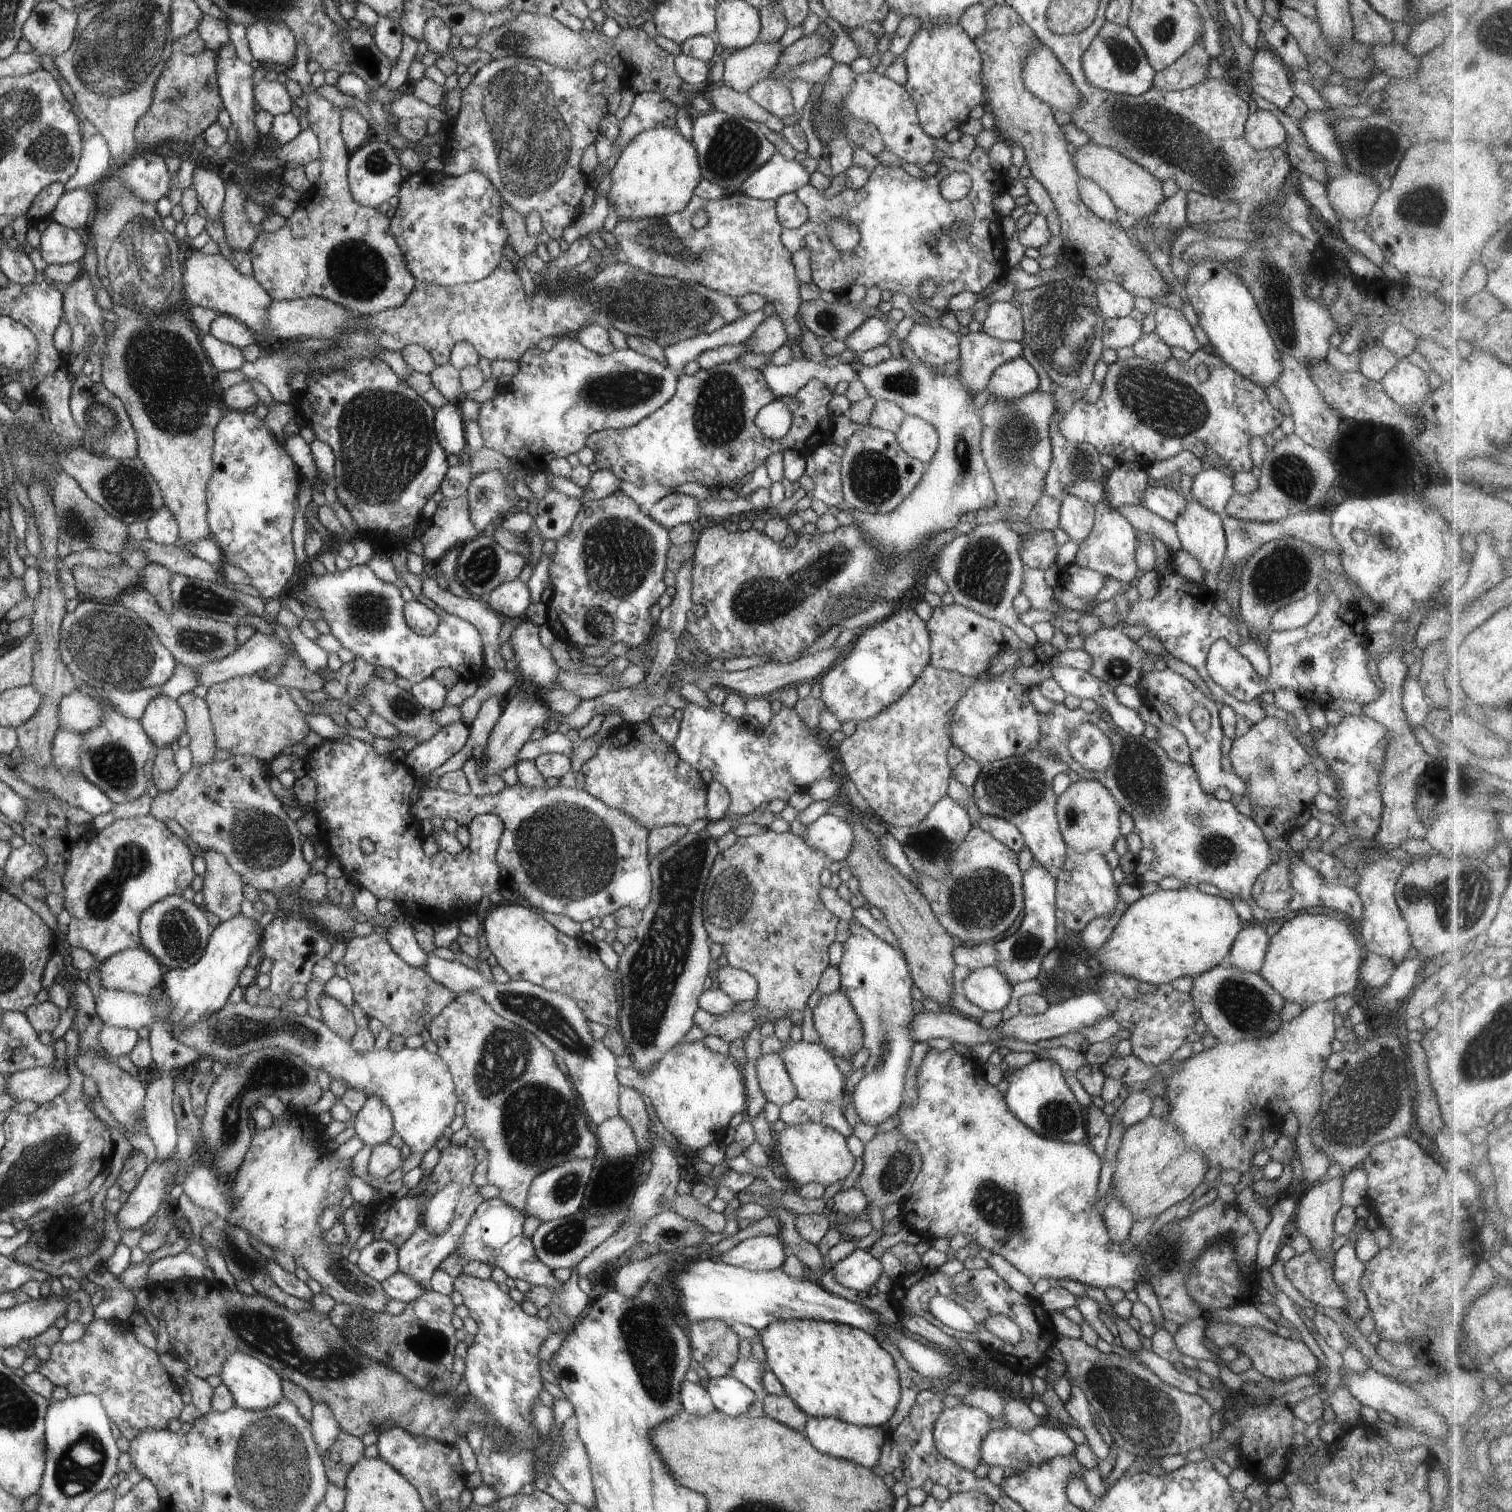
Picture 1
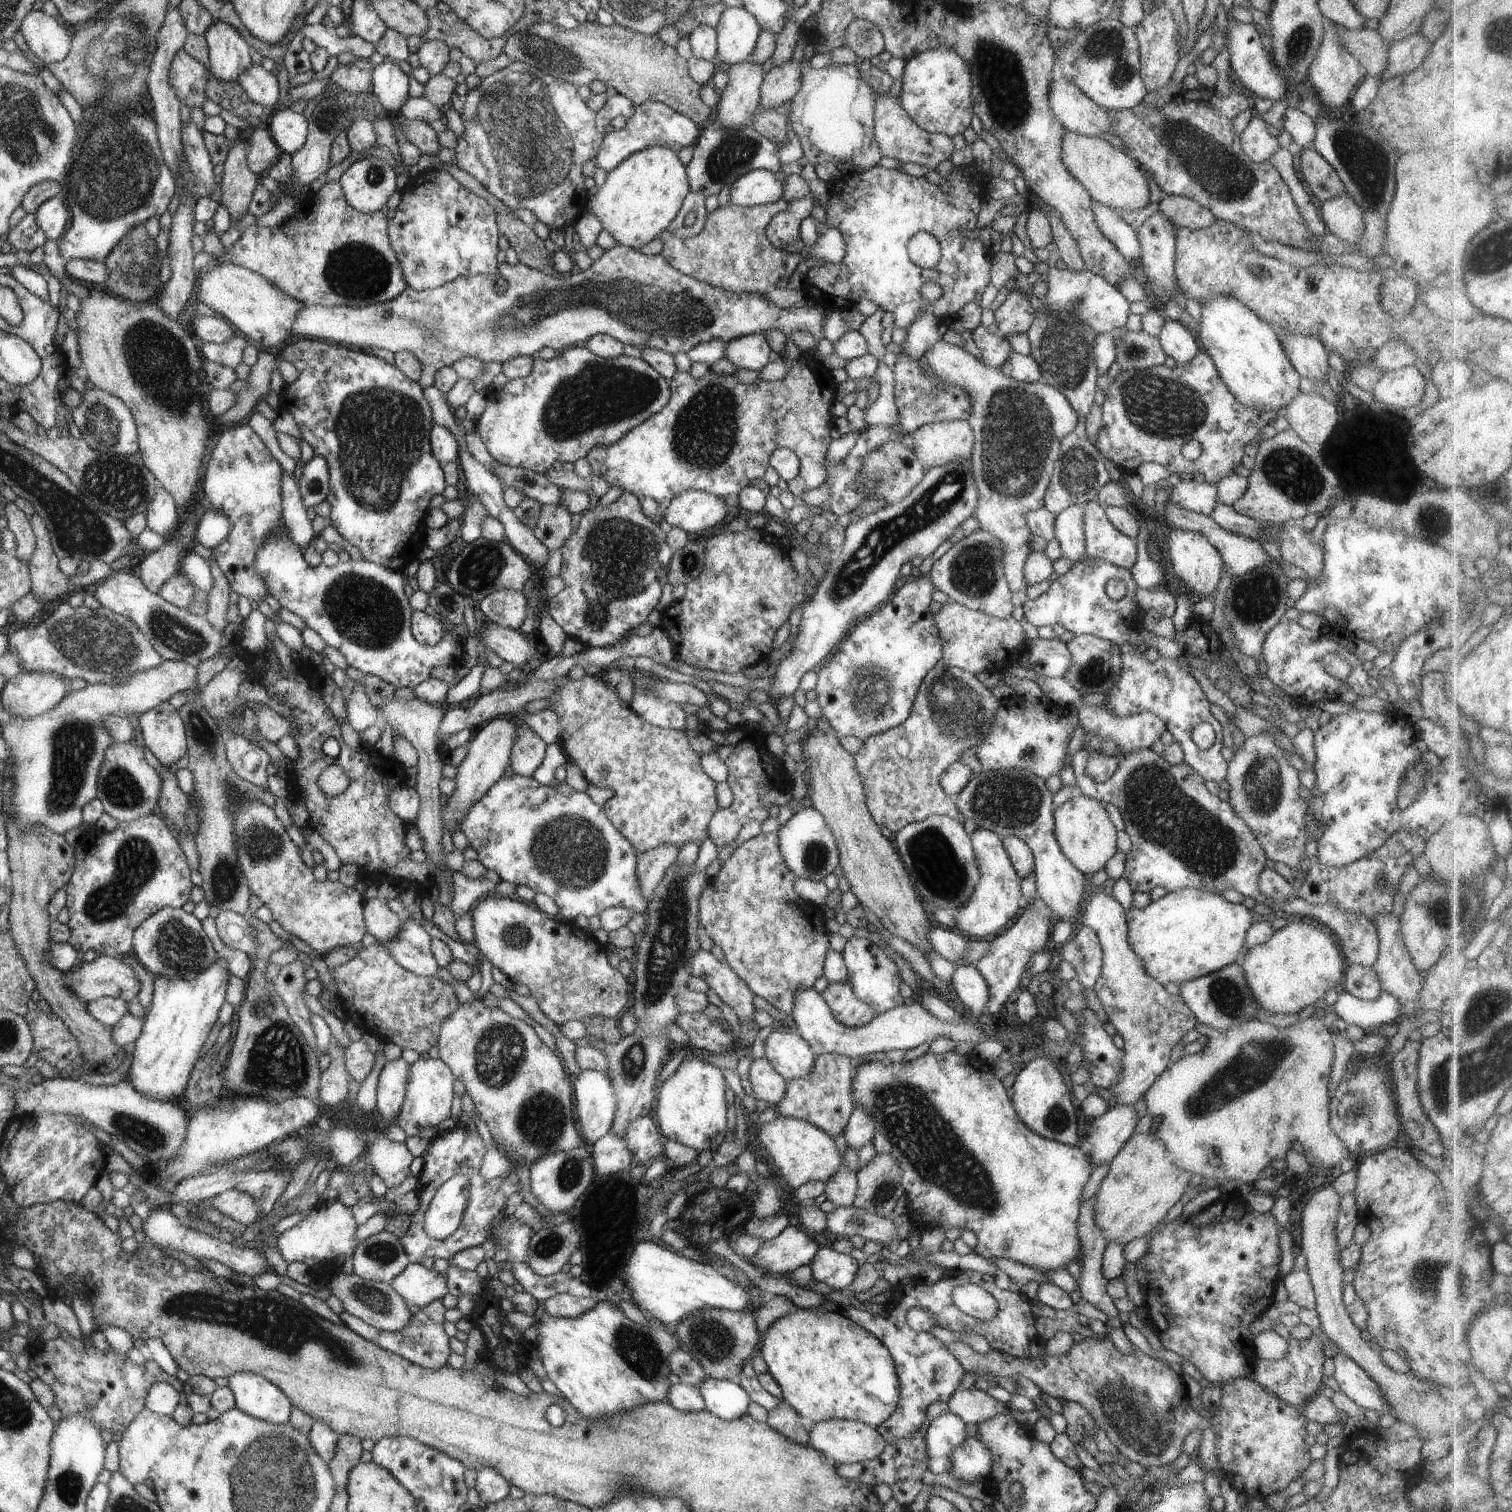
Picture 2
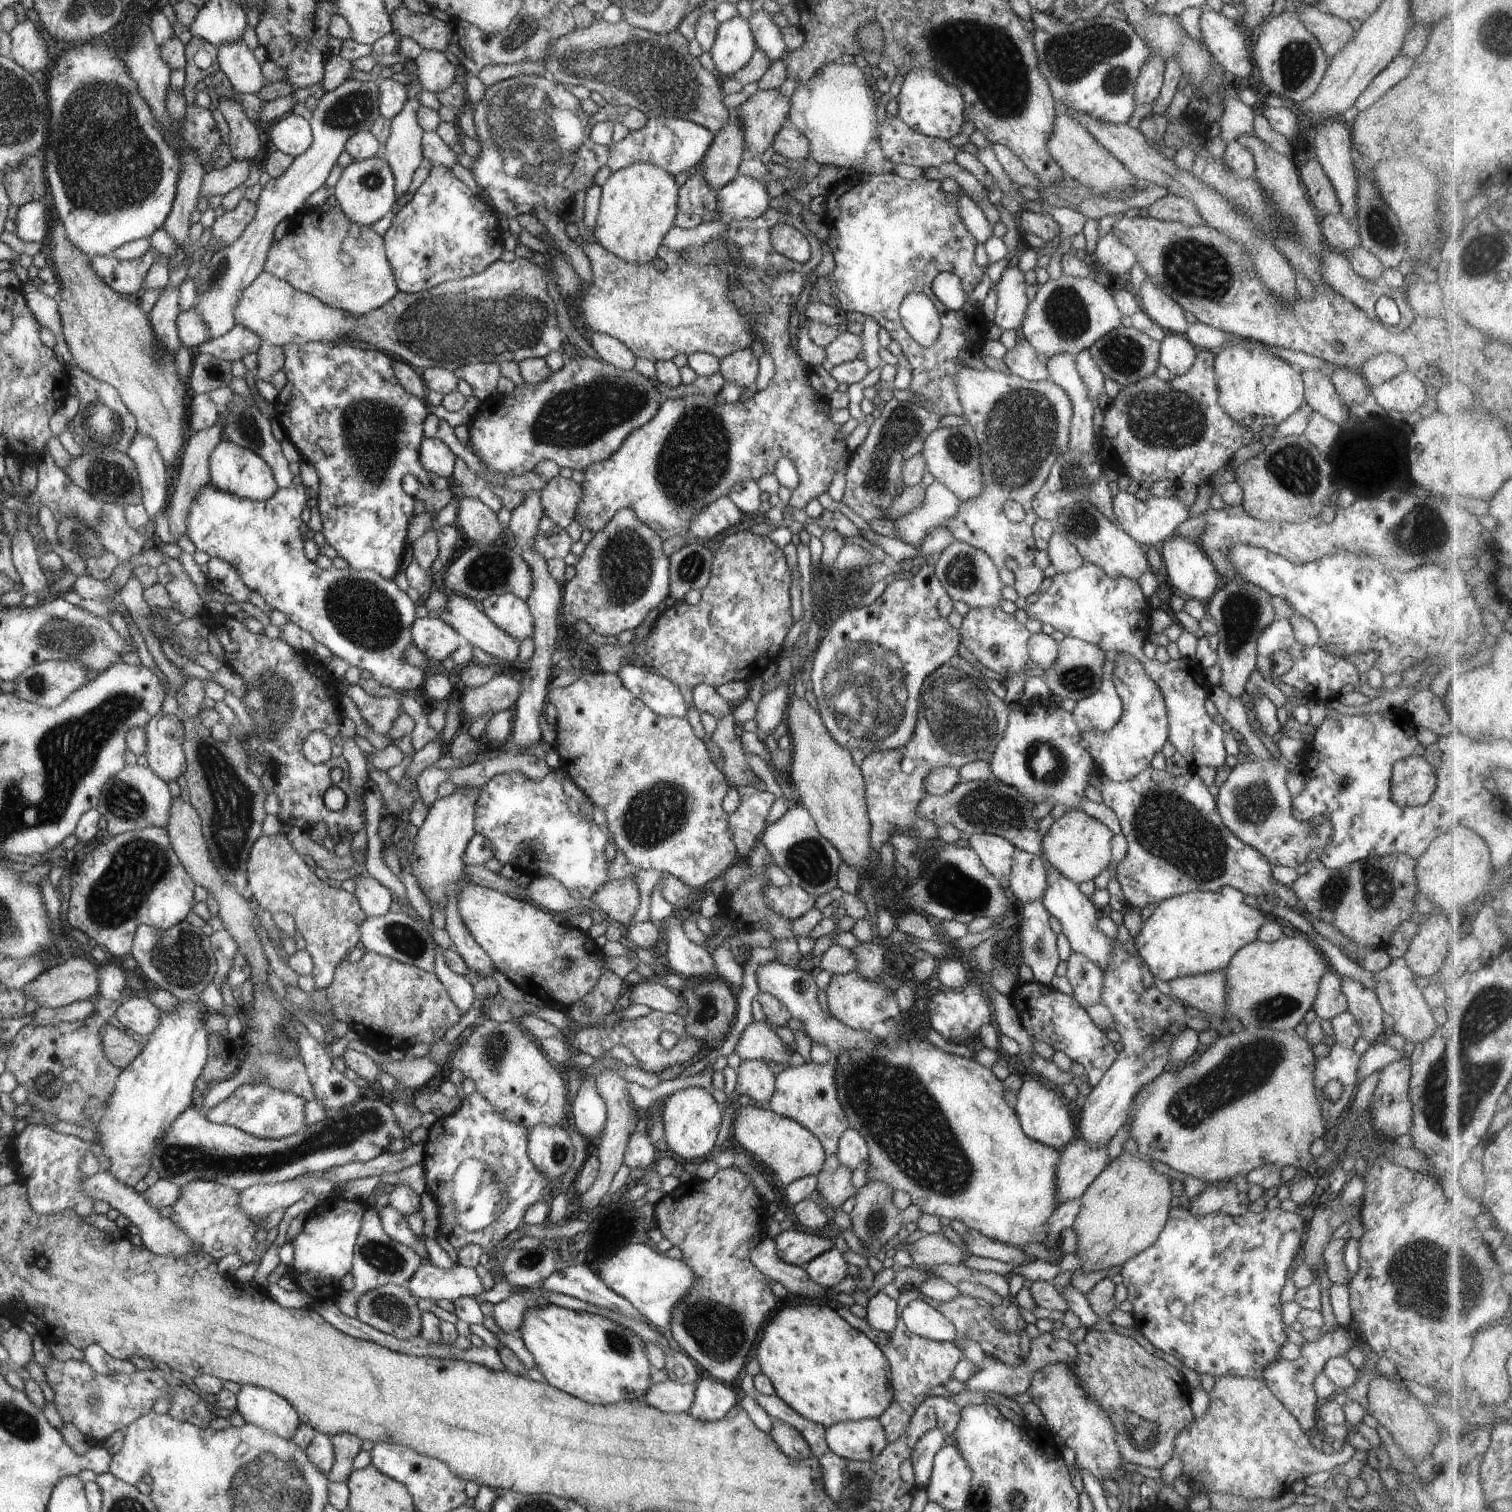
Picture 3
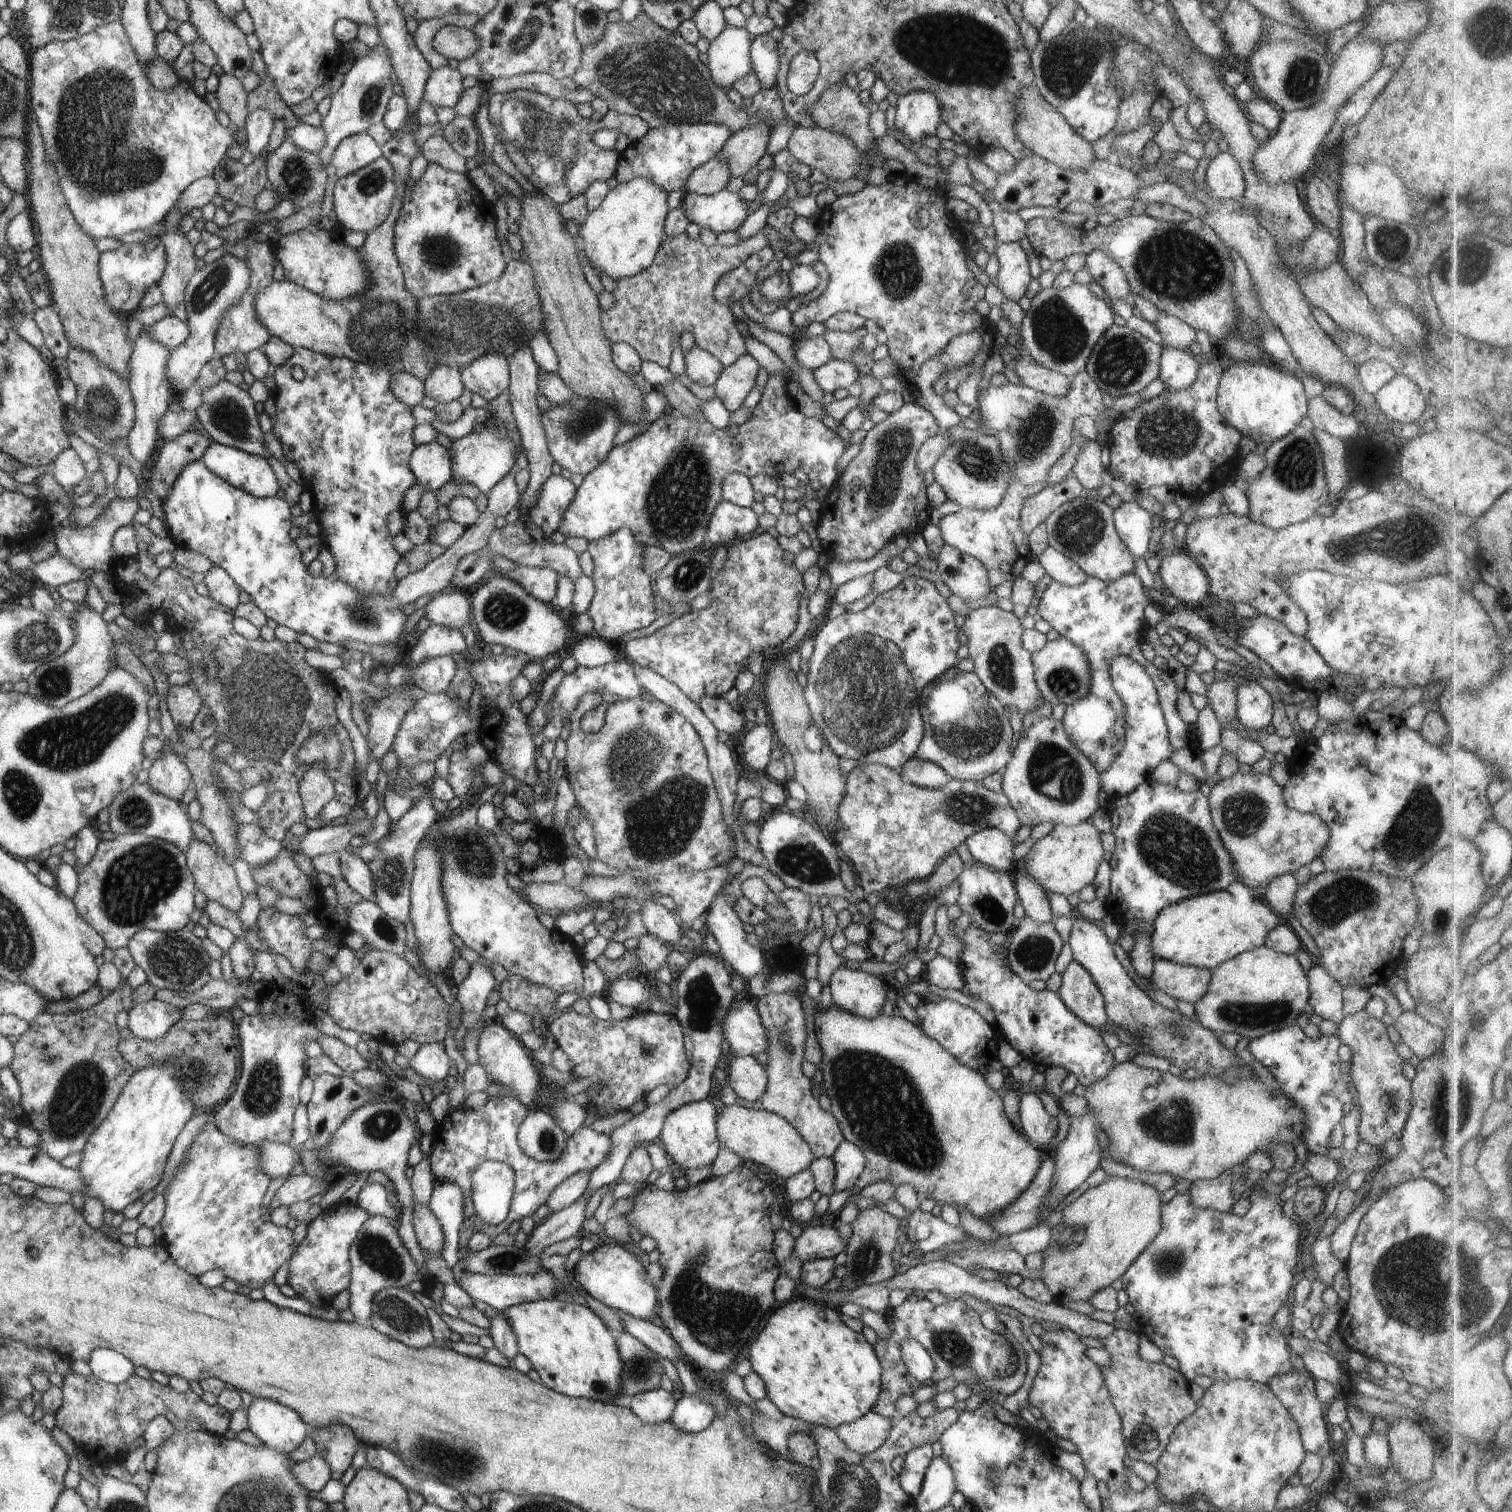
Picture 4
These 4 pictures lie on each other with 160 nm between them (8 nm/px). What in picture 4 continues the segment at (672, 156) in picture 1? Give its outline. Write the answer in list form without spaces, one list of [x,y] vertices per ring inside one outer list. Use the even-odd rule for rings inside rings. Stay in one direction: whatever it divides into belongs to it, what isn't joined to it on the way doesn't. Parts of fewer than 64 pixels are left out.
[[[636,176],[612,188],[596,210],[589,212],[580,226],[579,242],[590,266],[613,280],[633,278],[654,262],[666,239],[668,194],[648,178]]]

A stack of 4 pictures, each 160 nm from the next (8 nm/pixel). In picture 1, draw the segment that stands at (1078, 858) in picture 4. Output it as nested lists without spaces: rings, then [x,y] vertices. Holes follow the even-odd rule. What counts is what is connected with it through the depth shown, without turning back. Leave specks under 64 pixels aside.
[[[1078,780],[1057,796],[1055,811],[1059,829],[1068,848],[1085,853],[1091,850],[1105,855],[1114,848],[1120,834],[1120,805],[1115,796],[1098,781]]]

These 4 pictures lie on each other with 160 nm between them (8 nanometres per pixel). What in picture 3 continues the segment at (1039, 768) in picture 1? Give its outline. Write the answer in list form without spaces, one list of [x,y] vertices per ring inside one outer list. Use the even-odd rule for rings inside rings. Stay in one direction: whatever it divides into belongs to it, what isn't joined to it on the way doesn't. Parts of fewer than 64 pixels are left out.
[[[992,776],[984,782],[964,778],[943,795],[926,793],[918,803],[917,812],[930,819],[937,826],[937,832],[948,823],[958,828],[960,834],[967,838],[980,833],[998,835],[1009,840],[1016,849],[1040,857],[1043,854],[1042,838],[1038,834],[1038,822],[1032,817],[1035,806],[1024,794]],[[1048,866],[1048,886],[1042,898],[1043,905],[1048,912],[1060,921],[1061,932],[1066,935],[1071,946],[1072,953],[1084,955],[1093,960],[1106,972],[1111,959],[1111,943],[1113,939],[1098,929],[1099,915],[1096,910],[1099,907],[1099,899],[1090,899],[1078,889],[1079,884],[1068,880],[1061,875],[1054,867]]]

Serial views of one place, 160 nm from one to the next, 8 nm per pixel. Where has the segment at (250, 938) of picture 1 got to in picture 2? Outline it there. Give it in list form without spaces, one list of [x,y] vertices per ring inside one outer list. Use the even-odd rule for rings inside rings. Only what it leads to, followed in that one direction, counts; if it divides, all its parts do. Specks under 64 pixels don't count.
[[[220,958],[192,980],[157,977],[153,1001],[146,1010],[144,1030],[134,1042],[133,1063],[127,1081],[151,1099],[170,1103],[184,1096],[193,1068],[208,1040],[218,1012],[226,1002],[225,992],[230,972]]]

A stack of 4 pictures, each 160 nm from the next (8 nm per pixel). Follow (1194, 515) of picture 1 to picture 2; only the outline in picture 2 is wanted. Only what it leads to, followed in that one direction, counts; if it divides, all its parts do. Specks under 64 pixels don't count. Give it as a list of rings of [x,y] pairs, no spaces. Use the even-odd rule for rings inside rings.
[[[1170,529],[1166,535],[1170,555],[1169,562],[1177,578],[1192,588],[1194,595],[1197,594],[1197,599],[1213,597],[1220,577],[1224,573],[1224,563],[1218,549],[1214,548],[1205,536],[1192,531]]]

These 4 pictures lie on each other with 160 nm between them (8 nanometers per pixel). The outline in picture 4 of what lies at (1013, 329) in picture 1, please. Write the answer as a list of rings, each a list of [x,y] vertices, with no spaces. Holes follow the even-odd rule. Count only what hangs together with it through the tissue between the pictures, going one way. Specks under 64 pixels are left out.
[[[1018,242],[1001,243],[996,247],[999,270],[996,274],[997,288],[1005,300],[1018,302],[1025,296],[1032,280],[1026,253]]]

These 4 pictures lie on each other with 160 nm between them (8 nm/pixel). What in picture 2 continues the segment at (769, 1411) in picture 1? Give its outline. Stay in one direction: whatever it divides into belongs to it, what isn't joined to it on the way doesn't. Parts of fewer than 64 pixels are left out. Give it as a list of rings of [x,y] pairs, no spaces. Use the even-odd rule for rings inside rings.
[[[781,1403],[769,1412],[765,1420],[776,1432],[799,1445],[809,1445],[809,1424],[788,1403]]]

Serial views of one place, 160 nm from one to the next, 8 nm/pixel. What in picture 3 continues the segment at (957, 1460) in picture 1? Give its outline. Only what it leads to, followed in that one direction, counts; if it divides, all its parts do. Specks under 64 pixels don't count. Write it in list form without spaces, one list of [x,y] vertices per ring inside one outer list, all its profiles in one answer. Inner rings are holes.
[[[940,1429],[929,1430],[915,1444],[910,1455],[910,1462],[915,1474],[914,1488],[922,1490],[929,1483],[935,1454],[945,1445],[944,1438],[947,1436]]]

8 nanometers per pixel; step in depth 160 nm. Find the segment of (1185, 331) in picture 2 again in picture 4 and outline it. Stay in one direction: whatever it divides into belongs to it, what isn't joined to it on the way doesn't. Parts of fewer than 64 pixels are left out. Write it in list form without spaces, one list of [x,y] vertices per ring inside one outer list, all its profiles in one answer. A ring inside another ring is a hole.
[[[1163,348],[1159,365],[1159,378],[1165,389],[1180,392],[1194,384],[1200,369],[1200,358],[1191,356],[1190,351]]]

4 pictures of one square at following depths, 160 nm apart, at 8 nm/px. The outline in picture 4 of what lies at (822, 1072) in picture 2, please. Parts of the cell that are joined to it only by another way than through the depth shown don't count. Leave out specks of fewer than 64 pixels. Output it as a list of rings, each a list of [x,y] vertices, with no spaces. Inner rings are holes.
[[[766,992],[756,1005],[762,1026],[766,1028],[770,1046],[765,1054],[768,1062],[764,1065],[768,1074],[768,1088],[760,1104],[767,1112],[772,1112],[781,1118],[786,1118],[798,1130],[798,1134],[808,1142],[810,1150],[816,1158],[832,1159],[838,1146],[845,1140],[840,1130],[836,1116],[819,1105],[819,1100],[812,1093],[811,1079],[802,1073],[804,1043],[808,1036],[806,1032],[805,1014],[799,996],[795,993]]]

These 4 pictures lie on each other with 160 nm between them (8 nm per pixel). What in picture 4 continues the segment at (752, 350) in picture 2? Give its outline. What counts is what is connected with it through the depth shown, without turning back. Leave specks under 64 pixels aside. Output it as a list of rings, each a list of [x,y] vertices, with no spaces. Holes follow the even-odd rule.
[[[748,353],[742,354],[731,366],[723,368],[714,388],[716,396],[722,400],[722,404],[730,413],[742,407],[744,400],[756,385],[758,372],[760,365]]]

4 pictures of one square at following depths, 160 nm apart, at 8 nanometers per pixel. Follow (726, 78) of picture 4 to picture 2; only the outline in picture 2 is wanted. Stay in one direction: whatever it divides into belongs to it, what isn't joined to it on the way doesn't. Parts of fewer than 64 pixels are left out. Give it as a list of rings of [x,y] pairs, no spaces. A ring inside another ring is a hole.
[[[726,7],[715,29],[715,58],[722,68],[750,60],[762,30],[758,21],[744,7]]]

